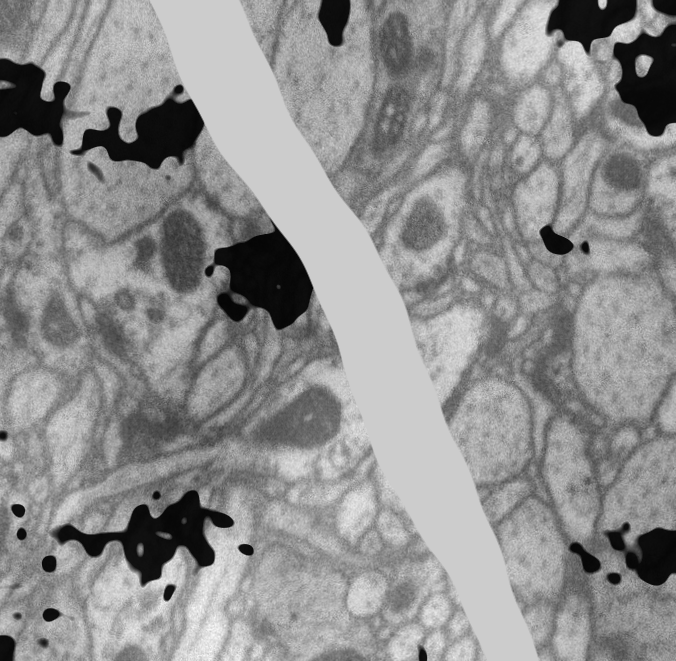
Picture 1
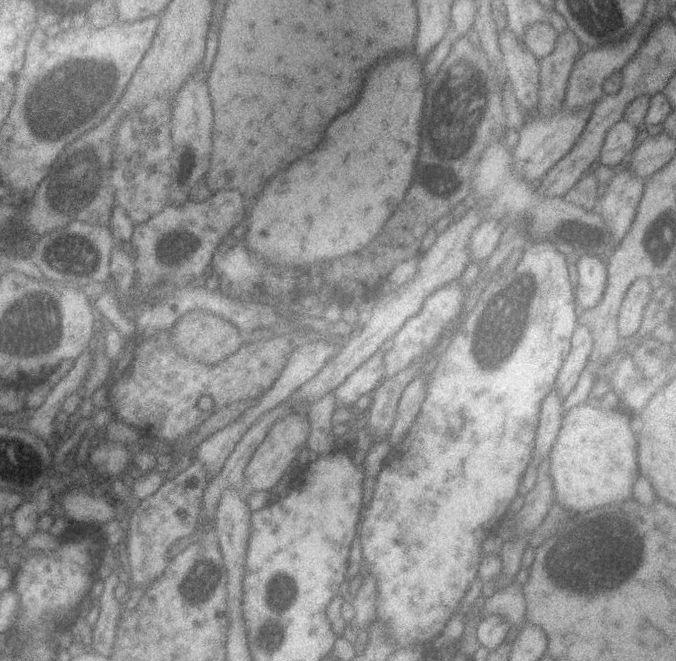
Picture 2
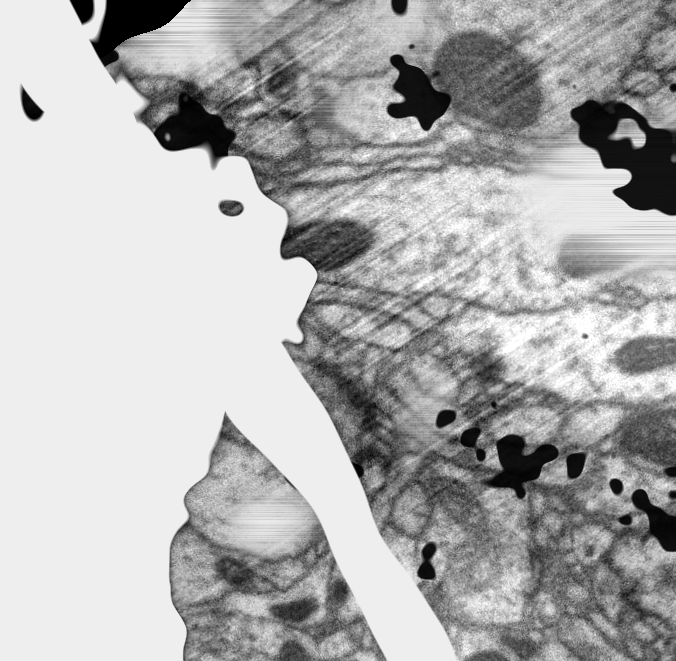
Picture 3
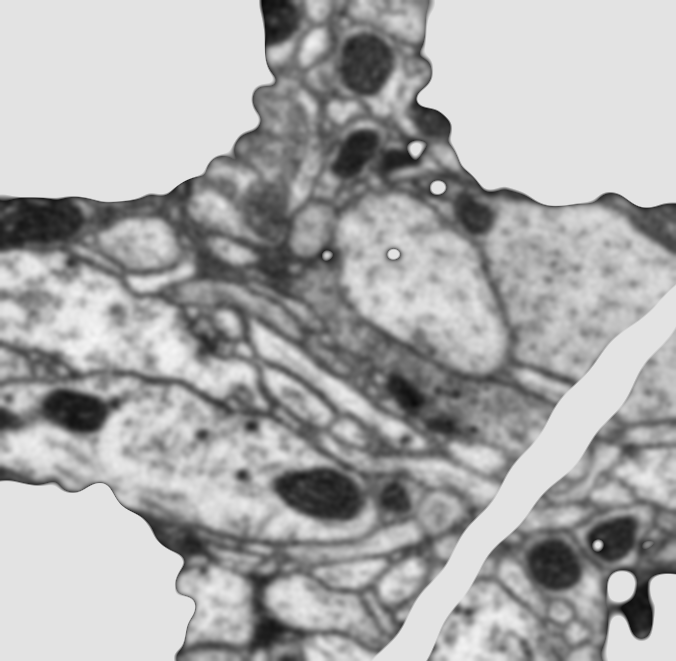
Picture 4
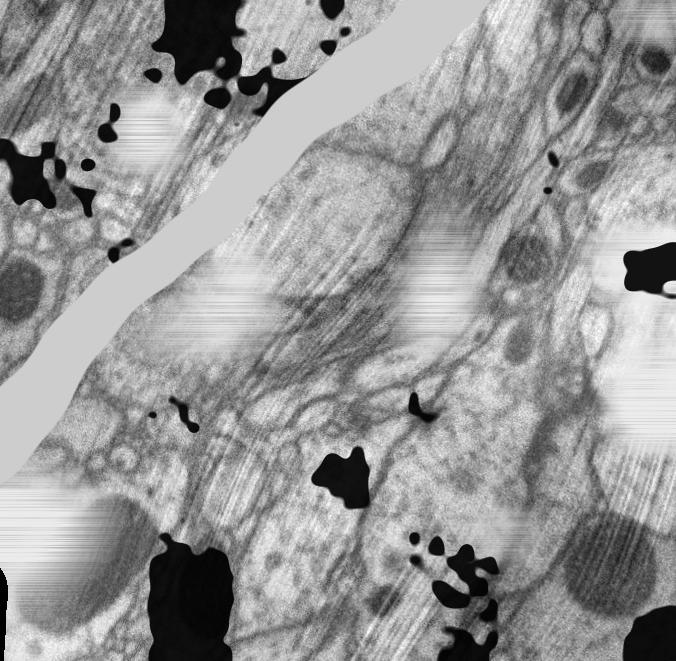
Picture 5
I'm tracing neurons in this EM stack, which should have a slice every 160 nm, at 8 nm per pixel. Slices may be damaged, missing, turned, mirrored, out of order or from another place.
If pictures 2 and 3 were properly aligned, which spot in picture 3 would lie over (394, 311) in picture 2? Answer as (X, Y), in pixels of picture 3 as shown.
(342, 347)

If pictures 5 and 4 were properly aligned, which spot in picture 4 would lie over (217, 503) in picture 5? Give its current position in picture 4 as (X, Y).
(100, 217)

